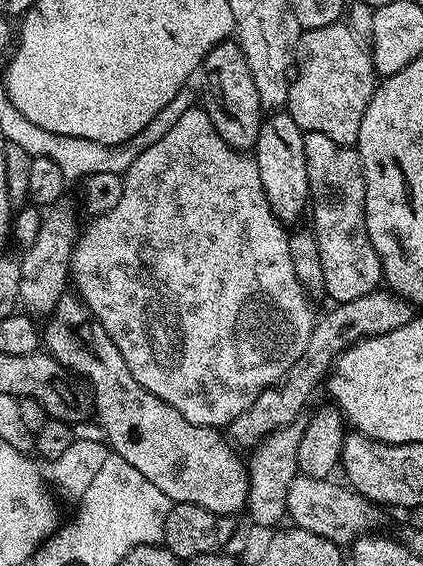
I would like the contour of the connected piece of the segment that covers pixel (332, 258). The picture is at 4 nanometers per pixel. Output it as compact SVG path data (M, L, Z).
M317 133L304 134L304 150L310 217L312 213L310 228L316 234L318 255L322 255L324 292L336 303L370 295L381 288L384 272L366 227L366 183L360 154L355 148L339 145Z

